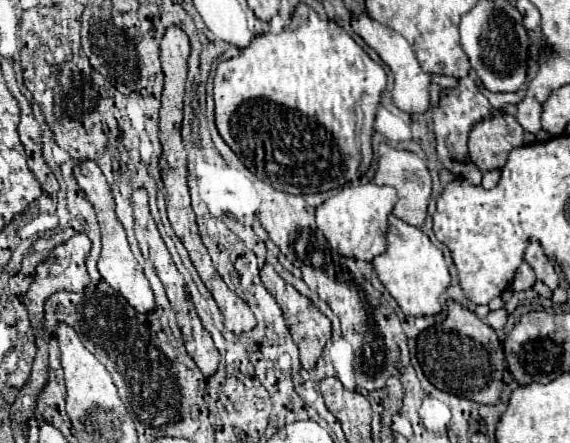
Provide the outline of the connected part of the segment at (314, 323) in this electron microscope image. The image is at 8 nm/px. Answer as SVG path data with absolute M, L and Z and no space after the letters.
M266 263L266 265L260 269L260 279L262 279L264 287L268 289L268 293L272 293L272 297L274 297L276 303L280 305L280 309L282 309L282 313L284 313L284 321L286 321L286 325L288 325L288 329L290 329L290 335L292 335L294 343L296 343L298 349L300 349L300 363L302 363L302 367L304 367L306 371L310 371L310 369L316 365L316 361L320 359L326 341L330 339L330 321L326 319L326 315L322 315L322 313L318 311L318 307L314 307L314 303L312 303L310 299L302 297L294 287L290 287L288 283L284 283L284 281L280 279L280 275L274 271L272 265Z

